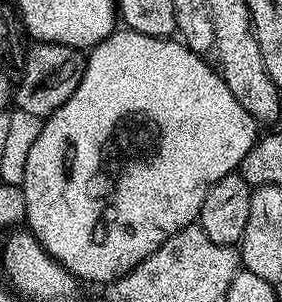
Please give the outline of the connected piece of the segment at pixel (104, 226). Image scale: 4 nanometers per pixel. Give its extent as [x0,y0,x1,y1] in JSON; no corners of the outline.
[22,30,258,286]

